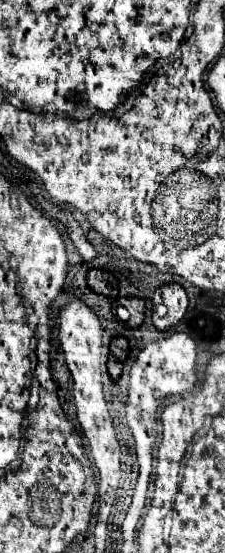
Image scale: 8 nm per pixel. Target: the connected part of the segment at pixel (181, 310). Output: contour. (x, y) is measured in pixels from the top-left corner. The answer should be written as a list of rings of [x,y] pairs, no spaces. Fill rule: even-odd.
[[[177,283],[163,285],[159,291],[161,291],[161,301],[167,307],[167,315],[165,317],[153,315],[153,325],[159,331],[169,331],[173,325],[177,325],[183,319],[189,301],[187,301],[185,289],[181,285],[177,285]]]

